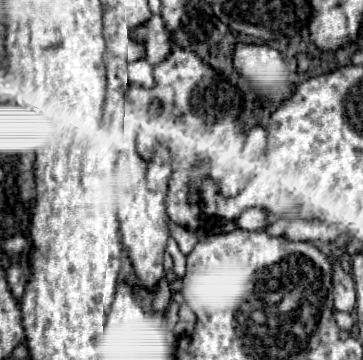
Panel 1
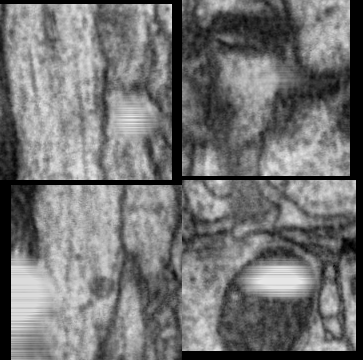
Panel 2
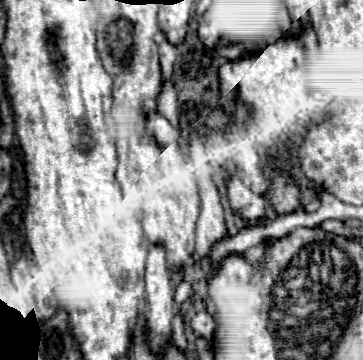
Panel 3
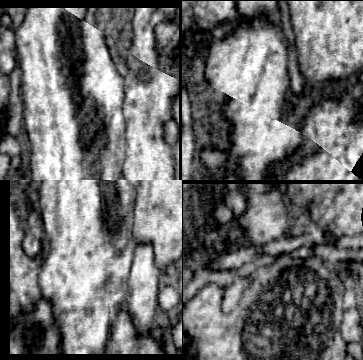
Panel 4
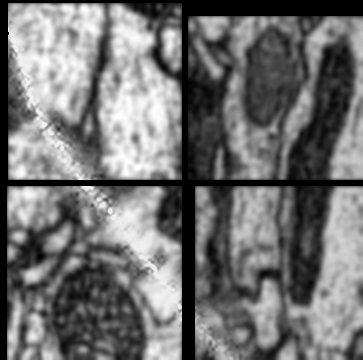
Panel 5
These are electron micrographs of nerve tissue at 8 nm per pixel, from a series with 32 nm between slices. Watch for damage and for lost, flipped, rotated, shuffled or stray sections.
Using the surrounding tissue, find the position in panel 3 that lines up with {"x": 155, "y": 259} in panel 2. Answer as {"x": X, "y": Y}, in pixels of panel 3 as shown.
{"x": 179, "y": 248}

